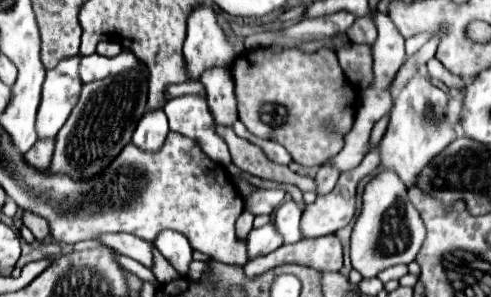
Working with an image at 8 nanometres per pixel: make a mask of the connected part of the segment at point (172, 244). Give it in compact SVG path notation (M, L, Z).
M166 229L166 231L162 231L162 233L156 237L154 245L156 245L156 247L160 249L160 253L168 259L168 263L170 263L180 275L186 277L188 265L190 265L190 261L192 261L192 247L190 247L188 239L186 239L182 233L178 233L178 231Z

